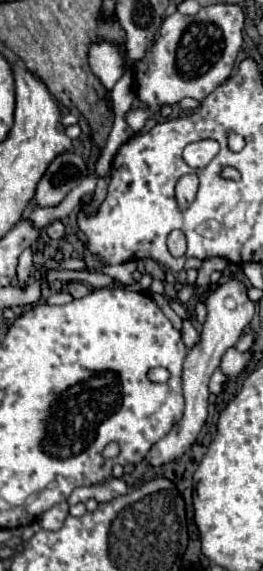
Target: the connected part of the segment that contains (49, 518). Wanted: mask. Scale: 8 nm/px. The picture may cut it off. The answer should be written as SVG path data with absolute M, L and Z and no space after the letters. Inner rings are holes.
M61 502L61 504L53 506L51 510L47 510L45 514L41 514L39 526L43 530L59 530L63 526L63 520L65 520L67 514L69 514L69 504L67 502Z

